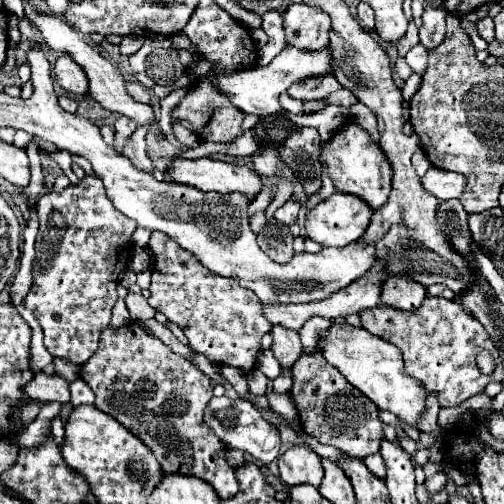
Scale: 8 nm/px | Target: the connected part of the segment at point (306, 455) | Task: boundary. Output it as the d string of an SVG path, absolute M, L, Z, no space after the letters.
M292 446L278 456L278 468L282 482L288 486L312 484L318 488L324 476L320 456L302 446Z

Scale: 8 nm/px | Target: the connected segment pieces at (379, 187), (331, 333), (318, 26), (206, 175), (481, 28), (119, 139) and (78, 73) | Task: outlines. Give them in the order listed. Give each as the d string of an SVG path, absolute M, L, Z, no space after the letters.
M348 118L346 124L328 142L324 142L320 152L320 162L326 164L328 176L338 192L354 194L372 208L380 208L388 200L392 190L392 164L388 164L380 144L376 144L360 124Z
M332 324L330 330L322 334L322 338L326 340L322 346L324 358L332 366L336 366L352 386L366 394L380 410L388 410L404 420L408 426L416 428L426 410L428 392L424 392L424 386L420 382L406 374L402 366L402 352L394 344L350 324Z
M290 4L284 12L284 30L288 44L300 50L318 50L328 44L332 30L330 16L310 4Z
M194 158L194 160L172 160L172 178L176 182L194 186L204 192L220 192L220 194L232 194L240 192L248 198L248 202L254 202L262 188L262 180L258 174L254 174L244 164L232 164L222 162L216 158Z
M488 16L488 18L482 18L482 20L476 24L476 28L478 28L478 34L480 34L486 42L492 42L492 40L494 40L494 22L492 22L490 16Z
M120 116L118 122L114 124L114 130L116 130L114 148L116 148L116 152L122 152L122 146L124 146L124 142L126 142L126 138L136 130L136 122L134 122L134 120L128 120L126 116Z
M60 56L56 60L54 74L64 90L70 90L82 96L88 94L88 78L84 76L84 70L70 56Z

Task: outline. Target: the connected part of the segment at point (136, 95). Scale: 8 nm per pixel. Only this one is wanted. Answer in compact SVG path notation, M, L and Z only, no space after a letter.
M136 82L136 84L128 84L128 92L130 92L130 96L134 98L134 100L138 100L138 102L144 102L144 104L150 104L150 94Z

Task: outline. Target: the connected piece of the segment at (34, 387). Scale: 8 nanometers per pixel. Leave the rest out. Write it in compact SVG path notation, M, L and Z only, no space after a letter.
M40 372L40 374L36 374L36 376L24 386L22 392L24 392L28 398L32 398L32 400L44 400L44 402L56 400L56 402L60 402L60 404L64 404L64 402L70 400L68 382L66 382L62 376L58 376L58 374L46 376L44 372Z

